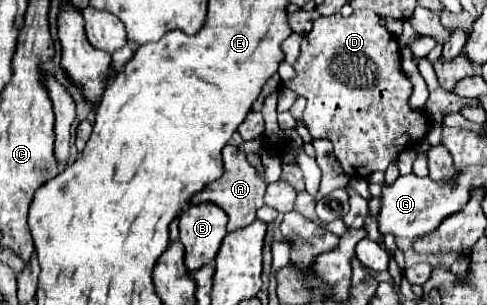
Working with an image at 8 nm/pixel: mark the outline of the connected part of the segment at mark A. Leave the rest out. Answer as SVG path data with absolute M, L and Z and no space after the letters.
M225 146L223 148L223 176L219 180L209 182L201 192L197 192L193 196L193 200L189 200L189 204L211 202L211 204L219 206L229 216L227 230L233 232L233 230L239 230L239 228L249 226L255 220L255 212L263 206L265 188L267 188L267 184L265 184L263 176L257 174L257 170L247 162L245 152L241 152L235 146Z

